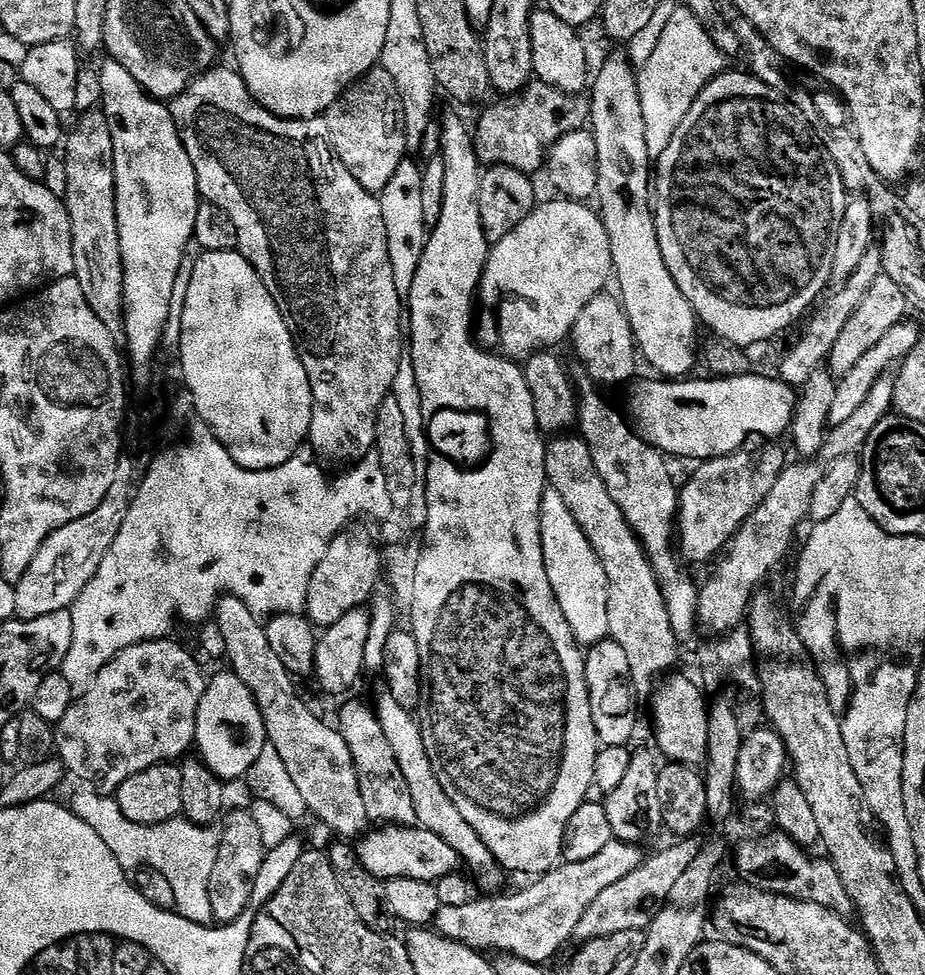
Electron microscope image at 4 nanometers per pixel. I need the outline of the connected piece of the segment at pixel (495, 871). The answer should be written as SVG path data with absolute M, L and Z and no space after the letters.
M380 690L376 700L374 699L374 707L378 722L382 722L382 734L386 734L386 739L390 741L394 758L398 758L398 766L406 778L406 786L410 786L410 802L414 802L416 824L430 830L430 834L438 834L438 838L445 840L453 850L458 850L461 861L476 871L474 880L481 893L499 893L503 889L500 887L504 884L504 876L506 877L505 869L500 867L486 842L478 838L478 830L474 830L474 826L470 826L470 822L462 818L458 806L450 802L450 794L442 790L442 782L438 782L438 774L434 774L434 766L430 766L430 754L426 754L426 742L422 742L419 719L409 709L399 704L394 699L394 694L390 694L387 690Z

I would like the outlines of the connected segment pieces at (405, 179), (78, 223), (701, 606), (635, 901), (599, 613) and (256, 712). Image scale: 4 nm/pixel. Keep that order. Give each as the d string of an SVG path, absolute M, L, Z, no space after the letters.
M404 159L398 170L394 170L394 178L390 178L378 194L390 246L390 266L394 266L394 286L398 286L398 294L404 302L410 298L410 286L414 286L414 274L418 274L418 262L422 262L430 235L430 225L422 218L422 168L412 160L415 159Z
M93 110L79 117L76 129L67 133L62 144L62 158L66 162L68 176L66 194L62 197L70 214L70 230L74 238L74 275L82 286L86 300L94 314L98 314L106 330L117 346L126 345L124 329L124 267L122 246L118 238L118 210L116 209L116 175L114 174L114 134L110 130L108 116L103 110Z
M892 374L878 378L870 394L866 394L866 402L862 402L862 406L854 410L854 415L842 422L842 426L831 426L817 456L797 459L797 464L789 463L778 474L774 486L770 486L770 494L766 494L754 514L746 518L746 522L728 545L726 554L719 557L715 565L716 573L700 588L696 623L703 631L705 628L706 631L713 632L711 635L717 638L745 623L752 598L761 591L763 584L760 583L787 558L800 523L809 519L810 498L814 498L814 490L817 489L818 482L822 482L822 474L826 474L828 467L838 462L838 458L859 453L866 438L870 438L874 426L878 426L878 422L882 422L882 418L893 411L895 380L896 377Z
M705 831L693 832L688 837L683 837L675 841L674 843L676 844L664 848L654 855L651 853L640 864L638 870L634 870L633 873L626 875L621 881L614 882L613 886L610 886L609 889L602 890L602 893L598 894L597 898L594 898L593 905L582 914L581 921L575 926L574 938L579 943L584 943L586 941L592 941L594 938L608 937L612 933L619 932L619 930L646 930L652 924L654 918L657 917L659 910L666 902L666 898L670 896L672 887L675 887L675 883L683 875L683 871L698 858L698 854L701 853L708 841L708 837L709 835Z
M545 487L540 503L540 529L546 574L550 578L550 586L554 586L558 606L562 606L562 614L566 614L566 622L570 622L577 644L591 646L609 639L606 570L602 570L600 559L594 554L586 534L582 534L578 522L574 522L574 514L566 510L566 502L562 502L558 490L550 487Z
M230 670L223 671L204 685L202 702L198 706L194 748L200 751L197 753L205 766L219 780L227 782L247 777L251 766L258 761L269 742L262 710L250 690L246 690L246 682Z

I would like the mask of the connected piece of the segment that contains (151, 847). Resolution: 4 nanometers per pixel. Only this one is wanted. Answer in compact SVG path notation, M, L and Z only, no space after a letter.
M80 790L70 801L72 813L86 826L94 826L98 838L110 846L110 854L126 870L153 868L158 874L166 874L171 888L174 889L175 911L195 924L211 925L214 921L214 906L210 906L210 874L218 862L220 832L215 827L203 828L194 822L177 818L161 824L139 824L130 822L122 814L114 798L91 790Z

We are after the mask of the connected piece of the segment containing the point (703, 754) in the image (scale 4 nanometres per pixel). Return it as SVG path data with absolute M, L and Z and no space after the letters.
M668 674L657 683L651 697L652 720L656 723L656 744L659 755L673 764L699 769L708 762L710 746L710 700L703 687L688 676Z

